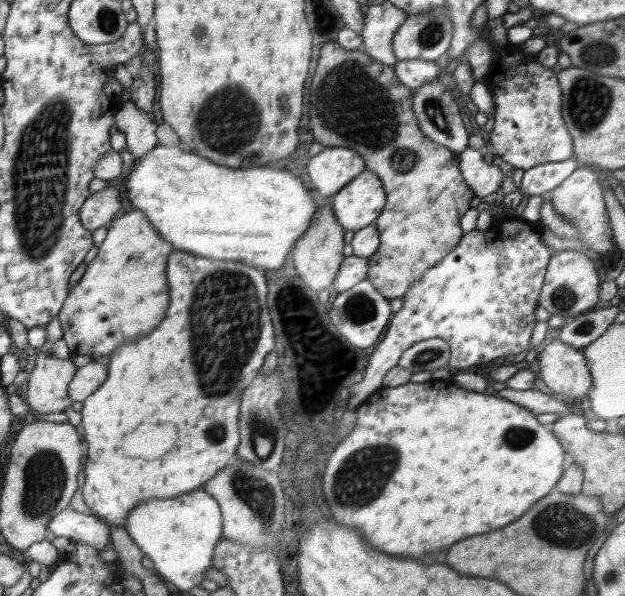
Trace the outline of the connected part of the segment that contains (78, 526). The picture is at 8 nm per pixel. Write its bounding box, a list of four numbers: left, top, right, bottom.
[48,507,118,559]

